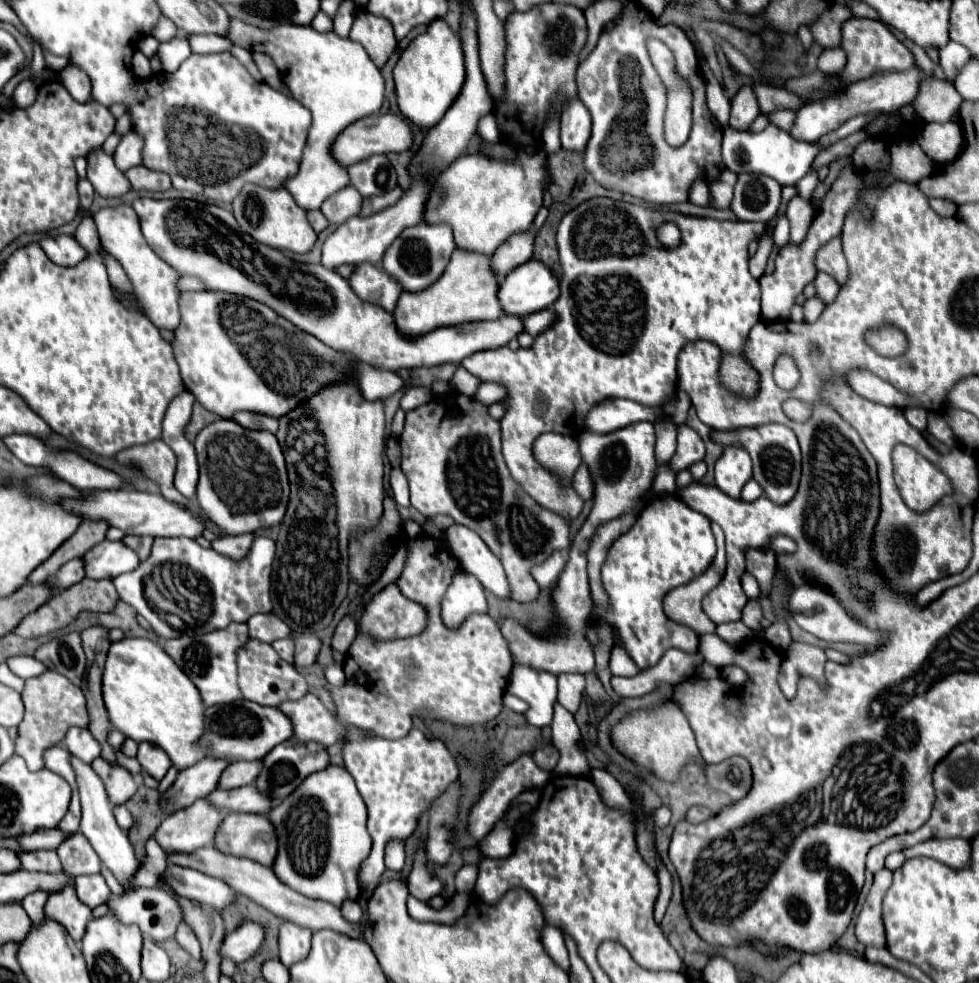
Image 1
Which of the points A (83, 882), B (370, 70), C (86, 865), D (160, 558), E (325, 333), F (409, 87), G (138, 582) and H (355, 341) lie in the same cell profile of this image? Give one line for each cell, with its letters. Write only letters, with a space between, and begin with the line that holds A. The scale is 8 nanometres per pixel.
A
B
C
D G
E H
F

